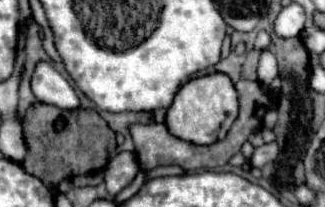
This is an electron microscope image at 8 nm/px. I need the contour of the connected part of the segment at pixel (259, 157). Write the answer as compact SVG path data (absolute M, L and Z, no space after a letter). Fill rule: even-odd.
M274 141L274 143L260 145L260 147L256 147L256 151L254 151L250 163L252 163L254 167L264 167L266 163L276 161L276 159L278 159L278 153L280 153L280 147L278 147L276 141Z

